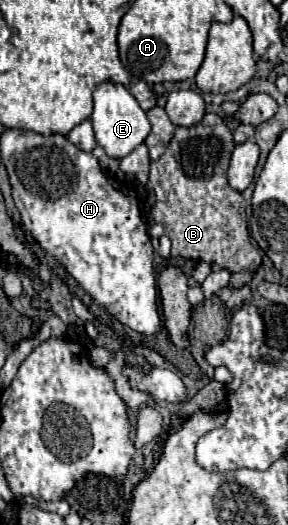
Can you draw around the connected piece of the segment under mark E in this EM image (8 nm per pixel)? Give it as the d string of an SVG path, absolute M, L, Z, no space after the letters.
M115 82L99 84L93 92L93 102L95 102L95 106L93 106L93 114L91 114L91 124L95 130L95 140L109 158L121 160L129 152L133 152L139 144L145 142L145 138L151 130L151 124L149 124L145 112L141 110L141 106L137 104L137 100L131 96L131 92L123 84L115 84Z

